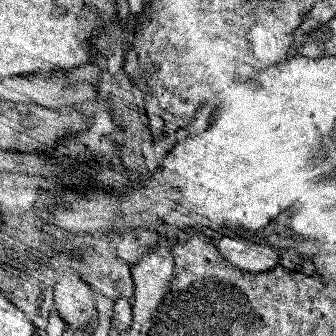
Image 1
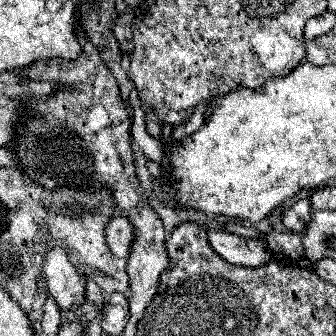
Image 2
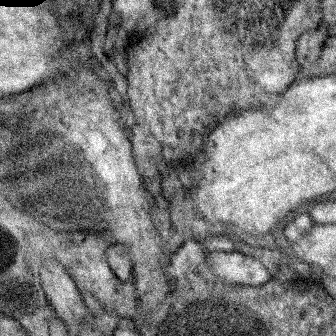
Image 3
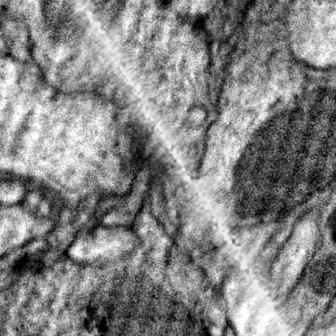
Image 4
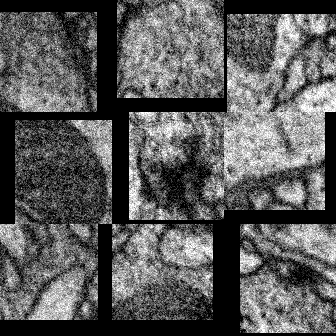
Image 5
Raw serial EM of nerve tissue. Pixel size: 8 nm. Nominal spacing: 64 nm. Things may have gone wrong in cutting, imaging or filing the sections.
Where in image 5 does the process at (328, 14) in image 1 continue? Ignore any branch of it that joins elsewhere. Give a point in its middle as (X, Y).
(295, 81)

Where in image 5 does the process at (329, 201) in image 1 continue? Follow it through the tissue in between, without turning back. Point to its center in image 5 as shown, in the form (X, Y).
(292, 192)

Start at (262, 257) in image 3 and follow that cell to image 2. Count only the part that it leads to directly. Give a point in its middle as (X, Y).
(280, 243)

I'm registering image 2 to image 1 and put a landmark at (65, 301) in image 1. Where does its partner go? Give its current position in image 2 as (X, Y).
(61, 295)

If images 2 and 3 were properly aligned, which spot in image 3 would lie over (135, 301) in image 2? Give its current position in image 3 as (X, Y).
(144, 324)

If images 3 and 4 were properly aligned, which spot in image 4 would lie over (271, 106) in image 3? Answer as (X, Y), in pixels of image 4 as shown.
(55, 83)

